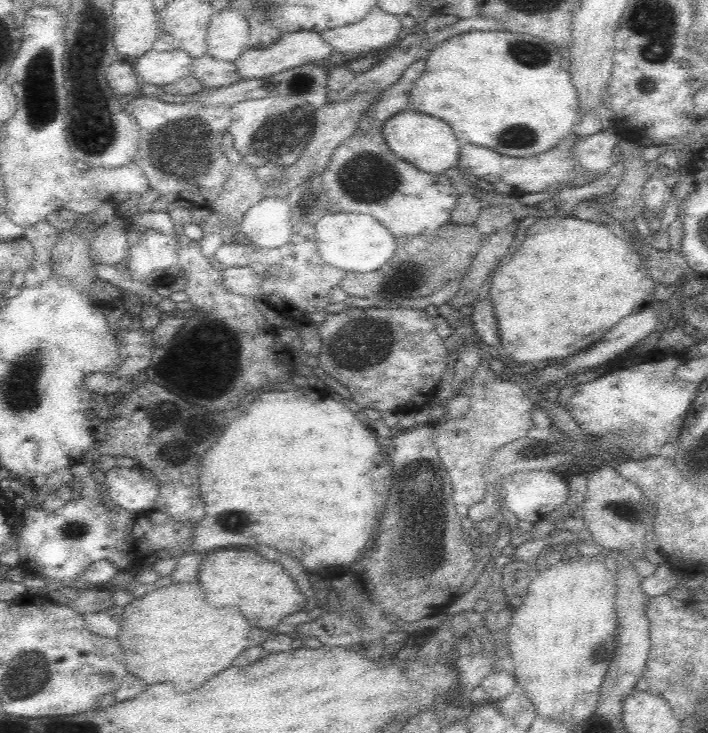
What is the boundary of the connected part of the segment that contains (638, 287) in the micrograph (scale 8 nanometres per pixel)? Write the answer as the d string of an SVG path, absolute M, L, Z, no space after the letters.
M573 216L538 218L525 231L526 240L510 256L510 260L501 262L494 269L489 298L494 302L498 318L500 349L511 360L520 364L532 362L532 366L560 362L560 358L598 342L624 316L646 307L658 309L663 305L656 299L656 282L646 262L630 247L626 237L608 230L608 227Z

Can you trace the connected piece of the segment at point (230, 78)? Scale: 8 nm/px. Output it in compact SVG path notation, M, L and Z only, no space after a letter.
M208 53L192 60L192 72L205 88L222 88L240 80L235 62L220 60Z

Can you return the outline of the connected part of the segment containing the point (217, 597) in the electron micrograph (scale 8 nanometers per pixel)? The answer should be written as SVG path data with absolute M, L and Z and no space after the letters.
M218 550L203 555L198 582L210 604L238 606L254 628L270 630L282 618L304 606L304 595L300 594L288 572L278 562L268 562L254 550Z

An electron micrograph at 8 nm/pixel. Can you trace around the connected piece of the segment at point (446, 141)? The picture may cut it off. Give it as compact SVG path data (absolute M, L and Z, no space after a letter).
M414 110L399 112L386 120L381 128L381 135L384 137L388 148L398 158L414 164L414 167L424 170L424 172L438 174L438 172L444 172L450 166L454 167L456 162L460 166L462 145L452 132L450 125L440 118Z

